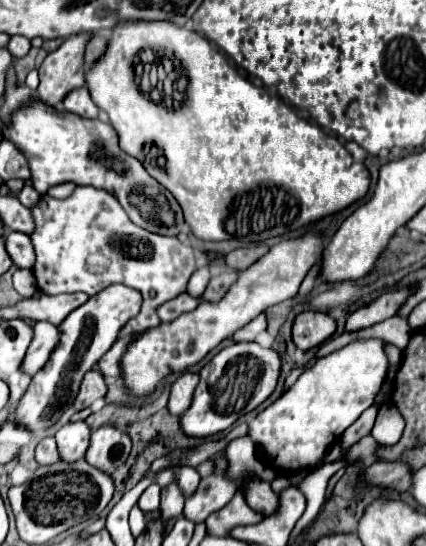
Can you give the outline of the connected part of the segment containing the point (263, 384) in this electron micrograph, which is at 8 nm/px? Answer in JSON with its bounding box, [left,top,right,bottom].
[179,342,281,438]

